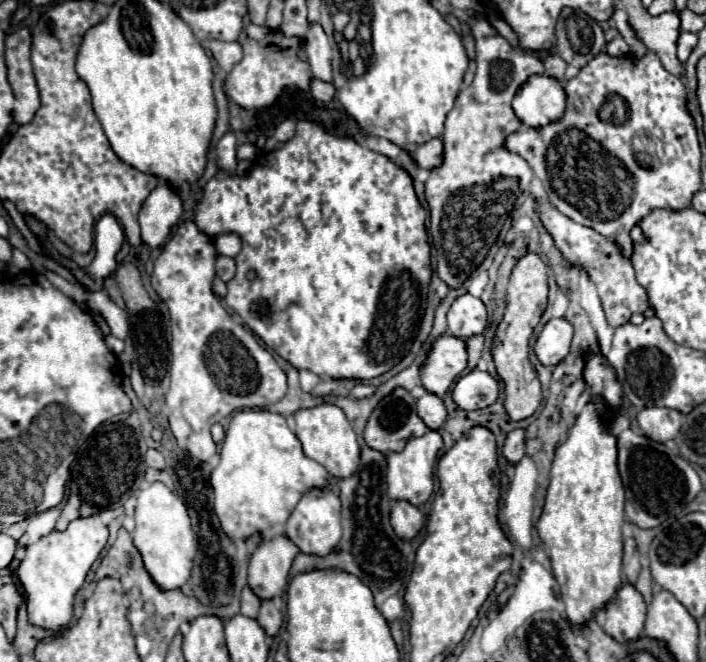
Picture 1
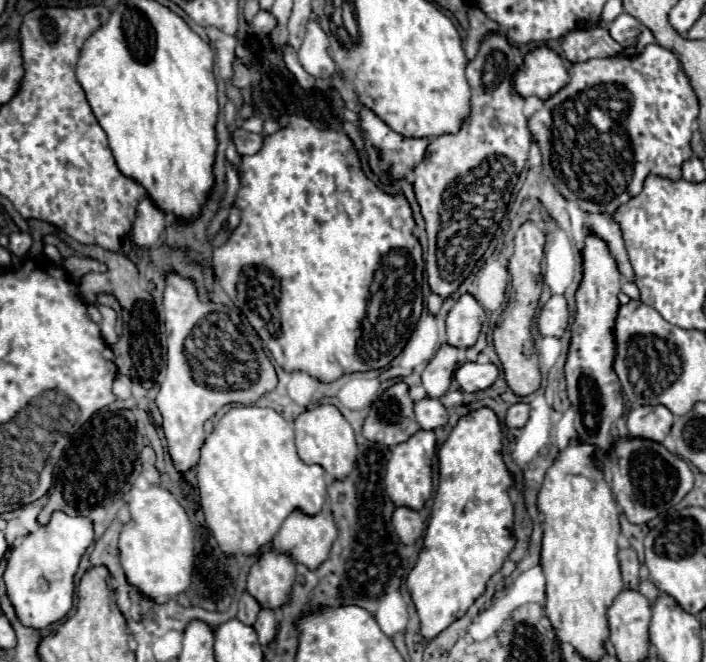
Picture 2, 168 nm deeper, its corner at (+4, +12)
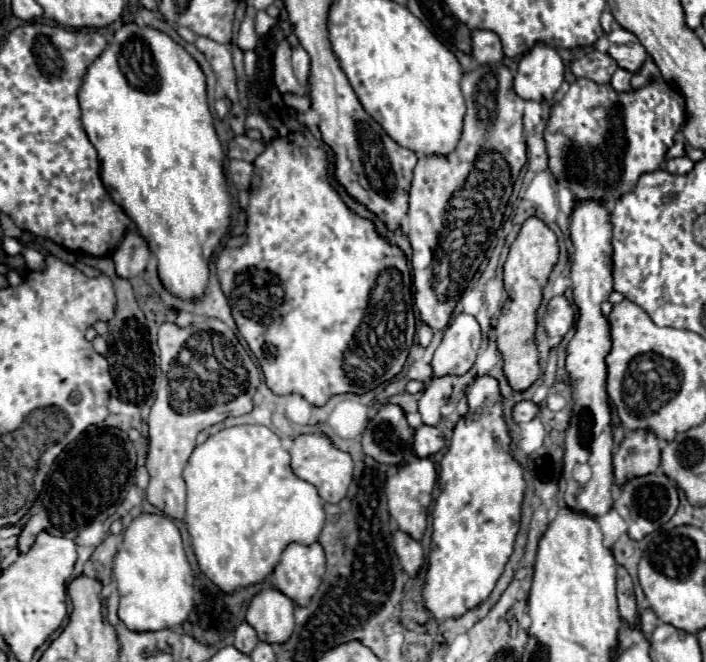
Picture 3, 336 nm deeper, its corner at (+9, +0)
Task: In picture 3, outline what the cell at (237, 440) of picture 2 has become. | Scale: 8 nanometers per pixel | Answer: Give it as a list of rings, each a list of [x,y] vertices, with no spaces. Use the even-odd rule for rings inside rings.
[[[245,424],[245,426],[233,426],[233,428],[225,428],[213,436],[207,438],[207,442],[203,442],[201,446],[197,446],[185,466],[185,472],[183,472],[183,478],[187,482],[187,518],[185,518],[185,524],[187,524],[187,530],[191,534],[191,546],[193,546],[193,552],[195,552],[195,558],[197,558],[197,564],[201,568],[201,572],[213,582],[217,584],[223,592],[235,592],[237,588],[241,586],[249,586],[249,584],[257,584],[257,582],[263,582],[265,576],[269,576],[277,564],[277,560],[281,558],[281,552],[285,550],[287,544],[291,542],[299,542],[299,544],[313,544],[317,542],[319,534],[321,534],[321,528],[323,528],[323,520],[325,520],[325,512],[323,512],[323,500],[321,496],[317,494],[317,488],[301,478],[297,478],[289,466],[289,452],[283,448],[281,444],[281,438],[267,426],[251,426],[251,424]]]

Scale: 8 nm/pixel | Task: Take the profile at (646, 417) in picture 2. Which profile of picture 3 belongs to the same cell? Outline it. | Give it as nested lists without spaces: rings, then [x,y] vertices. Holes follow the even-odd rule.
[[[631,430],[623,438],[623,442],[617,448],[617,454],[613,456],[613,466],[615,466],[615,478],[621,484],[625,476],[645,476],[645,472],[657,472],[661,460],[661,442],[651,430]]]

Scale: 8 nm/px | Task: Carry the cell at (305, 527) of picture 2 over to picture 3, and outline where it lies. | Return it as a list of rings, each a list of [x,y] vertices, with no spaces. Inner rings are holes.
[[[319,542],[311,546],[289,544],[279,564],[269,576],[269,582],[285,592],[291,600],[299,604],[309,604],[311,596],[317,592],[321,584],[321,576],[325,574],[325,552]]]

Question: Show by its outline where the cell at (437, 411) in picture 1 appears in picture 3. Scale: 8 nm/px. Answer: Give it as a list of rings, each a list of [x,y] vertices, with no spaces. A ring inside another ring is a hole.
[[[421,424],[415,428],[413,450],[417,456],[431,456],[443,448],[443,432],[437,426]]]

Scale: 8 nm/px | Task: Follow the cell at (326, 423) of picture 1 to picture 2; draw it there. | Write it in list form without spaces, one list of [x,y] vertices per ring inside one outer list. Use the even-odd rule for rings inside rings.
[[[332,404],[318,406],[314,410],[306,410],[294,420],[294,432],[296,432],[296,448],[298,456],[306,464],[318,464],[322,466],[334,480],[344,480],[356,462],[356,438],[354,430],[348,424],[348,420],[340,414],[340,410]]]

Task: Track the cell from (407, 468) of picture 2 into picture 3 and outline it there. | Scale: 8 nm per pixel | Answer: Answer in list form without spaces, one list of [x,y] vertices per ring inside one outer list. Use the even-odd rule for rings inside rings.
[[[411,456],[411,460],[405,466],[401,466],[397,470],[397,474],[387,480],[387,486],[385,486],[391,518],[395,518],[399,530],[411,534],[415,540],[419,540],[423,536],[425,526],[427,526],[427,508],[433,500],[431,494],[433,494],[433,488],[435,488],[435,478],[437,478],[435,466],[429,458]]]

